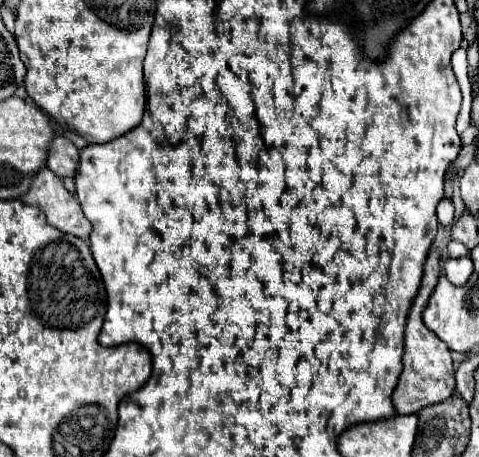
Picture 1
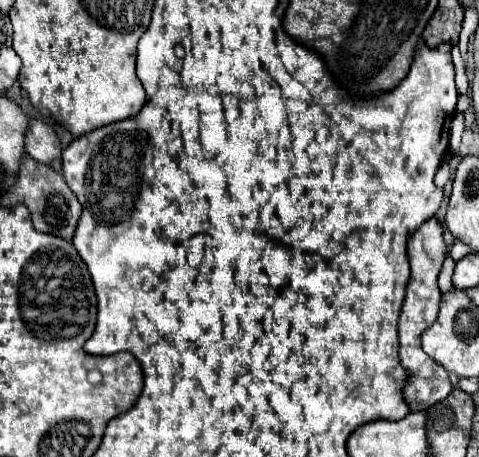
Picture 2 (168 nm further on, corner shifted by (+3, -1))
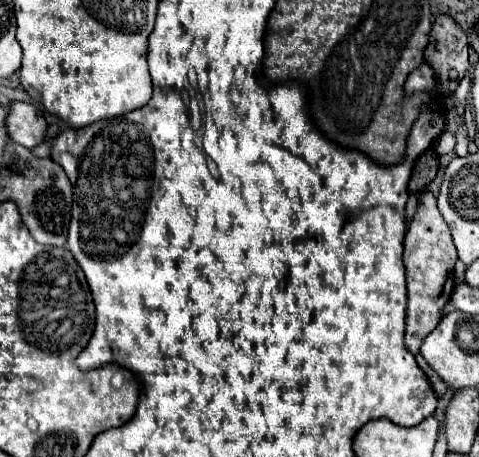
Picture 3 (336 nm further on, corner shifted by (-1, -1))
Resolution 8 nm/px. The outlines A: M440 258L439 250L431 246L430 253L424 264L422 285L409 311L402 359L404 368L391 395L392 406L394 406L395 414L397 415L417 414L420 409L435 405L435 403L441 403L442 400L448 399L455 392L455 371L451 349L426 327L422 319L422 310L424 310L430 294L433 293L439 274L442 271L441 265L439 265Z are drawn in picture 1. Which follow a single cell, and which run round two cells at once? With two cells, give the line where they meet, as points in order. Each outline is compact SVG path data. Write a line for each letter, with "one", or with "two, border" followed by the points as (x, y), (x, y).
A: one

